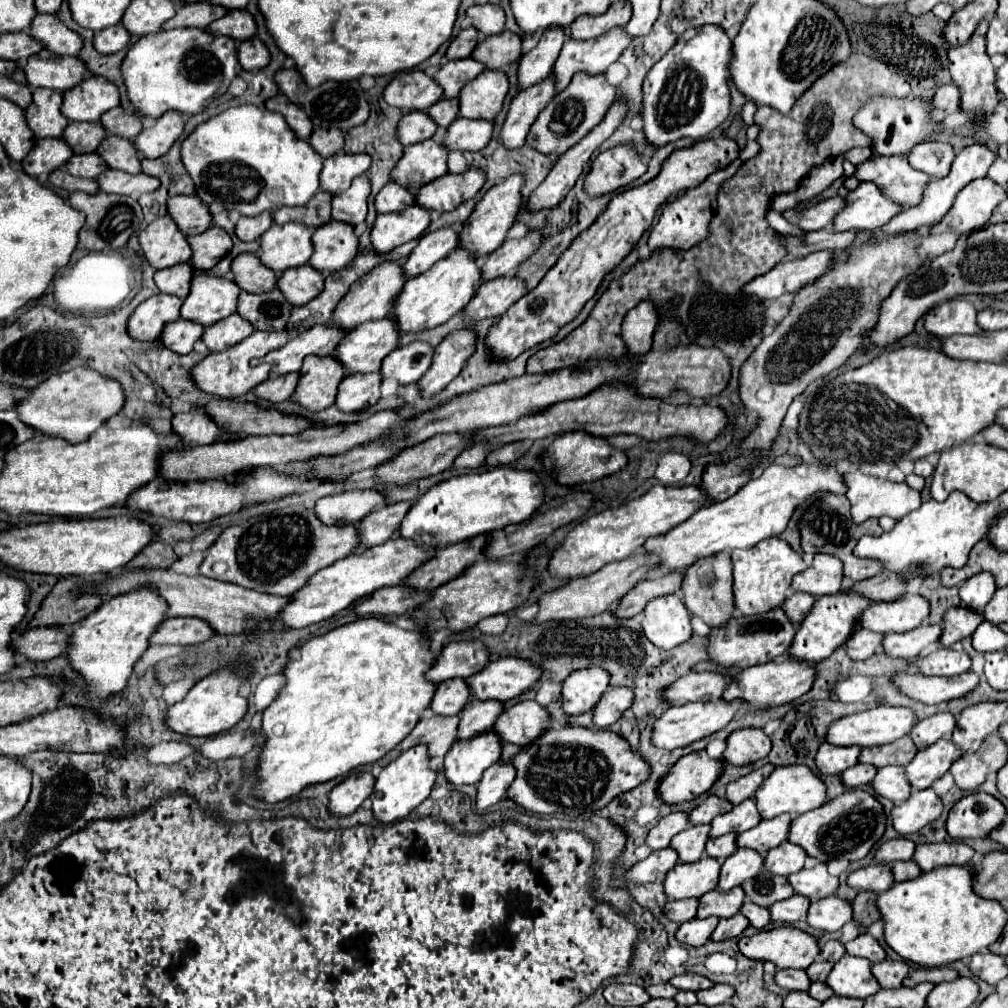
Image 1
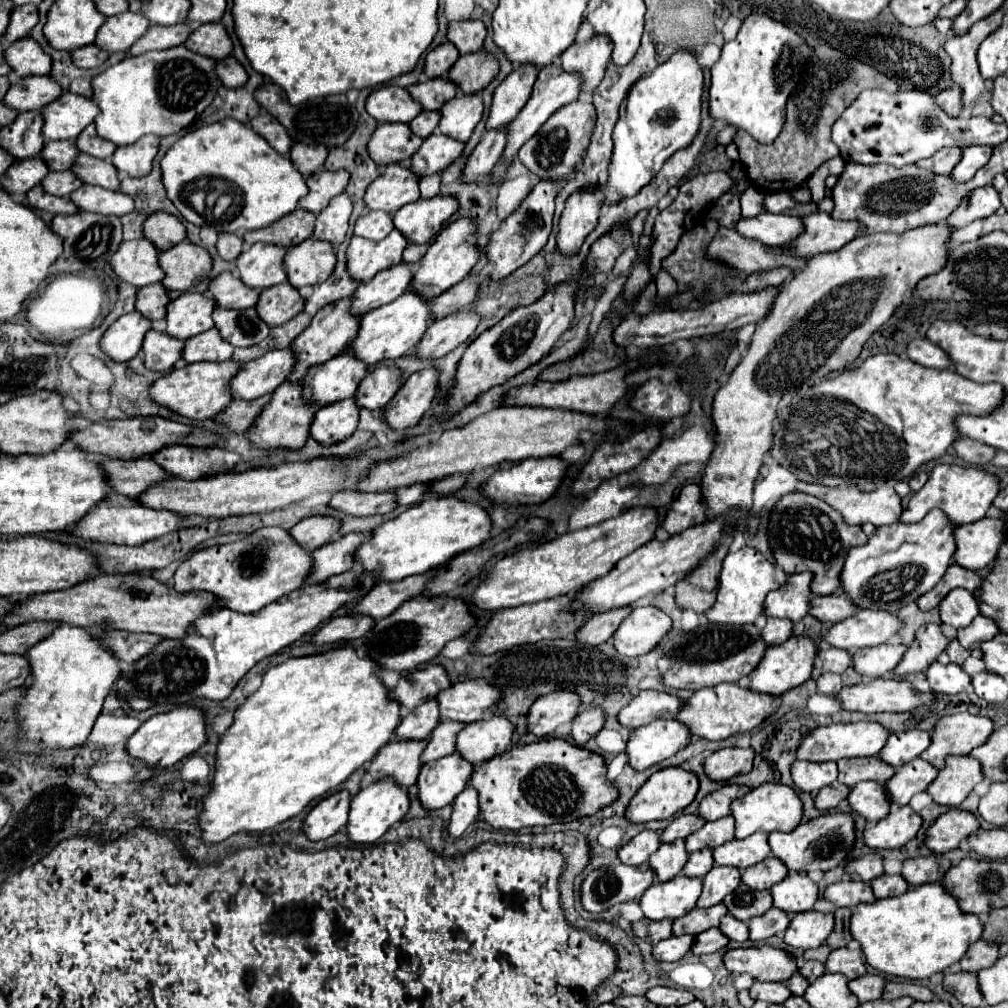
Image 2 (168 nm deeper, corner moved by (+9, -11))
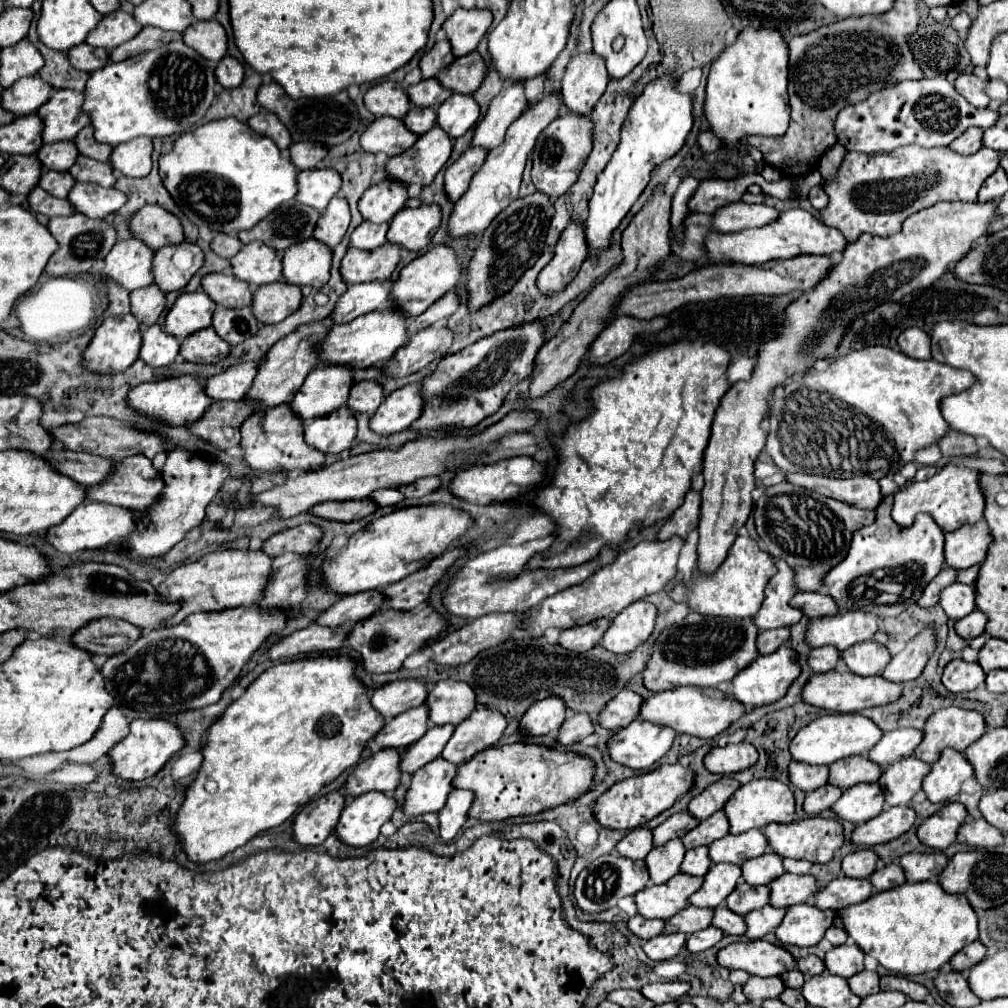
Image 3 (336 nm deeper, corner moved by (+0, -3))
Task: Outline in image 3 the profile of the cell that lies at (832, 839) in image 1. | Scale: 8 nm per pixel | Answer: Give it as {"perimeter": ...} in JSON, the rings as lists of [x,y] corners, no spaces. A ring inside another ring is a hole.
{"perimeter":[[[806,817],[806,819],[790,823],[790,825],[772,823],[764,829],[764,835],[766,835],[770,847],[778,855],[792,857],[792,859],[806,859],[810,863],[828,863],[844,843],[842,823],[838,819],[824,819],[824,817]]]}

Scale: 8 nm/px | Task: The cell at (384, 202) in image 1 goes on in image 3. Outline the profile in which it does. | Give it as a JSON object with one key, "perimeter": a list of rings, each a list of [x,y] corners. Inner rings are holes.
{"perimeter":[[[364,221],[362,225],[354,229],[350,237],[350,245],[358,249],[376,249],[386,243],[386,233],[388,233],[388,223],[374,225],[374,223]]]}

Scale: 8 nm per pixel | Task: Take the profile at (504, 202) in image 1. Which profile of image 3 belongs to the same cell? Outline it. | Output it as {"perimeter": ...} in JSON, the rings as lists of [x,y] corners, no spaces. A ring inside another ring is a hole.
{"perimeter":[[[434,245],[424,255],[410,261],[402,271],[398,281],[392,285],[392,299],[396,301],[398,309],[404,311],[408,317],[424,313],[436,299],[448,293],[452,287],[458,285],[462,275],[462,265],[458,265],[458,253],[450,245]]]}

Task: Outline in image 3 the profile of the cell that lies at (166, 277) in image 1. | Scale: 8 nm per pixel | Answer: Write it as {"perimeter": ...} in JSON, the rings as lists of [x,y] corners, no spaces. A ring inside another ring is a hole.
{"perimeter":[[[148,285],[142,289],[136,289],[130,293],[132,303],[132,315],[140,321],[140,325],[146,329],[158,321],[166,307],[166,293],[160,291],[156,285]]]}

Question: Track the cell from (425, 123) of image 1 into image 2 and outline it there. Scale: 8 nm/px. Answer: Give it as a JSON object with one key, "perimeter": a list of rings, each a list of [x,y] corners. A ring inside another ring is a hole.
{"perimeter":[[[381,123],[373,131],[367,151],[375,163],[389,165],[409,159],[419,147],[423,139],[411,133],[411,129],[403,123]]]}

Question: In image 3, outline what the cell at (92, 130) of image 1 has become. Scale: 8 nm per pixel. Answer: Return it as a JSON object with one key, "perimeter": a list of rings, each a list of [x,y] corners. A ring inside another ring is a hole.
{"perimeter":[[[56,141],[56,143],[44,143],[36,153],[36,157],[46,169],[68,171],[68,167],[72,167],[72,163],[76,161],[78,151],[72,141]]]}

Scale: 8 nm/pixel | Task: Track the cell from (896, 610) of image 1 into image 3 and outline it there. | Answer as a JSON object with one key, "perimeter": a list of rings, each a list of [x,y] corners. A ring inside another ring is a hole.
{"perimeter":[[[844,611],[832,617],[812,619],[806,631],[806,641],[812,647],[834,645],[840,651],[860,641],[872,641],[880,629],[880,617],[862,611]]]}

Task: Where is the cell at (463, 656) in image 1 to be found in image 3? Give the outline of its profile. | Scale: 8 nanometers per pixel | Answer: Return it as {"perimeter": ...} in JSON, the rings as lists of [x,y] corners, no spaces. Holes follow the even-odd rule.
{"perimeter":[[[402,679],[376,689],[372,695],[372,705],[384,715],[384,719],[392,719],[412,707],[422,705],[426,697],[428,683],[422,679]]]}

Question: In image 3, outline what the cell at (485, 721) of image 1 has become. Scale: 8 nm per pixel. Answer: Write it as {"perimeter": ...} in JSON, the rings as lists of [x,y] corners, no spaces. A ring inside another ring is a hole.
{"perimeter":[[[434,725],[432,729],[428,729],[428,733],[420,741],[416,741],[414,745],[400,751],[400,757],[402,757],[400,769],[404,773],[412,775],[414,771],[424,767],[432,759],[440,757],[440,753],[444,751],[444,745],[452,737],[454,729],[456,729],[454,725]]]}

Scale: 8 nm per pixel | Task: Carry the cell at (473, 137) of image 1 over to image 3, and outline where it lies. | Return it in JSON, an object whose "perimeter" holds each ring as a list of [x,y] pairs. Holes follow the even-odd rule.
{"perimeter":[[[434,125],[428,133],[420,135],[410,149],[388,161],[388,177],[394,177],[408,185],[430,185],[436,173],[446,165],[452,147],[454,141],[448,135],[444,135],[440,127]]]}

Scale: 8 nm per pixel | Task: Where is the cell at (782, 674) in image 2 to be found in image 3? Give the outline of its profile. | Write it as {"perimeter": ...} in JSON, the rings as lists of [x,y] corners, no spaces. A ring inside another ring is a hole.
{"perimeter":[[[788,645],[778,647],[774,653],[768,655],[760,655],[754,663],[750,663],[744,671],[740,671],[734,681],[732,681],[732,689],[726,691],[728,697],[734,697],[738,701],[742,701],[744,705],[752,705],[752,707],[762,707],[768,703],[774,703],[778,699],[782,699],[788,691],[788,687],[796,681],[796,677],[800,675],[800,663],[798,663],[798,653]]]}

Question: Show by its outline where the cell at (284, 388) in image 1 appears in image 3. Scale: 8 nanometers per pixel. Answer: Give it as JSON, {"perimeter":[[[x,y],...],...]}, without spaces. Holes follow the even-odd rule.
{"perimeter":[[[240,399],[240,401],[216,401],[204,413],[200,421],[196,421],[190,431],[218,449],[230,449],[240,443],[240,425],[252,415],[256,401]]]}

